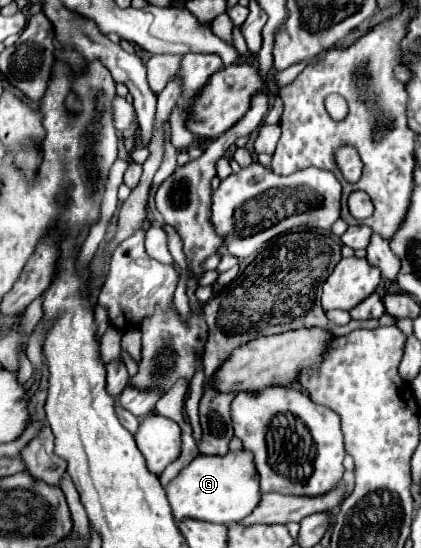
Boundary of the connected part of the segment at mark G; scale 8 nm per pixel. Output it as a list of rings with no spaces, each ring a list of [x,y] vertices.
[[[247,450],[229,452],[223,458],[193,458],[191,464],[165,486],[165,492],[171,502],[175,522],[195,518],[227,526],[231,522],[241,522],[247,514],[251,514],[261,498],[259,478],[255,474],[255,466],[251,466],[251,454],[247,454]]]

